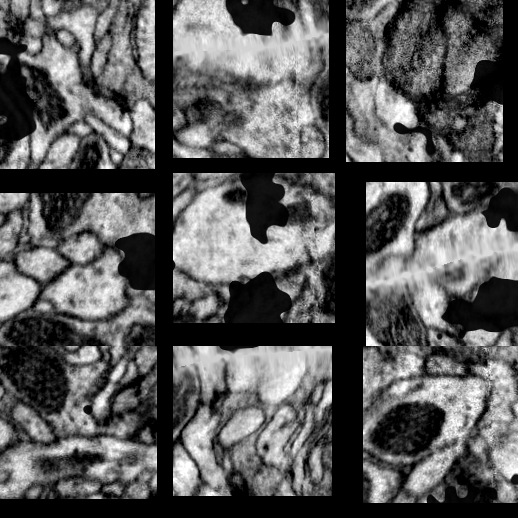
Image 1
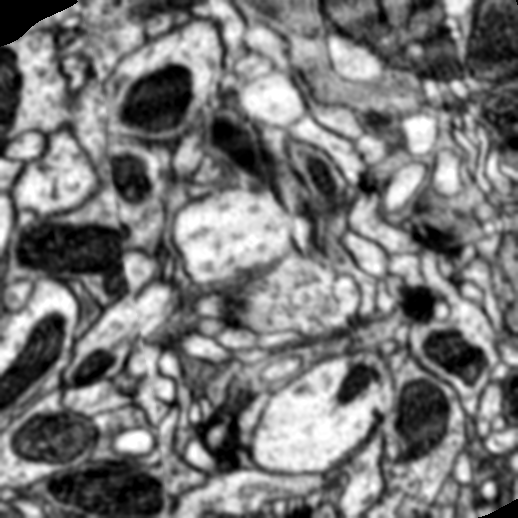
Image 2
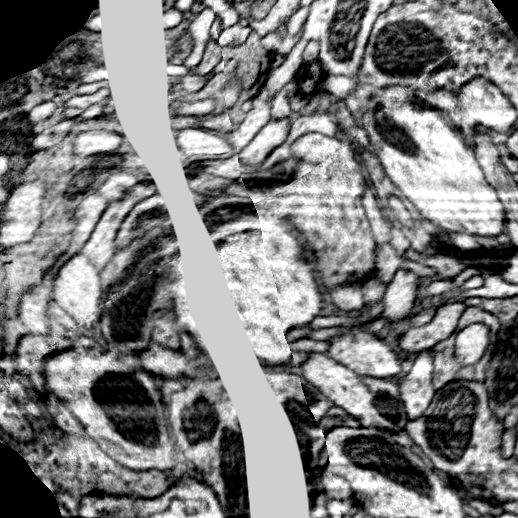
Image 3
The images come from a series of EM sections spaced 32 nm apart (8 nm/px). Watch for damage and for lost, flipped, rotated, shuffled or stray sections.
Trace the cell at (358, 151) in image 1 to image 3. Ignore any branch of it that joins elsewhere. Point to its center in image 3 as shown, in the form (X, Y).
(87, 212)

